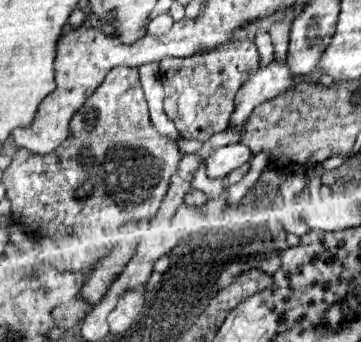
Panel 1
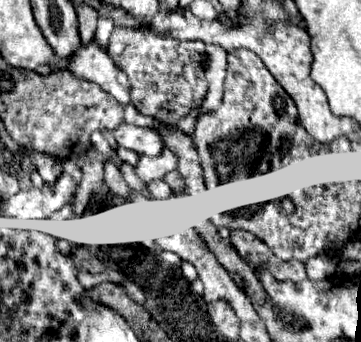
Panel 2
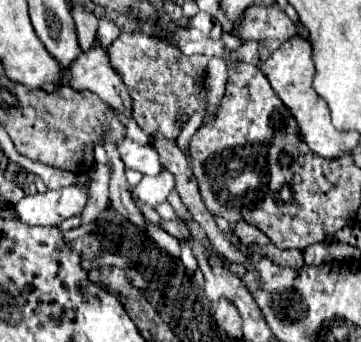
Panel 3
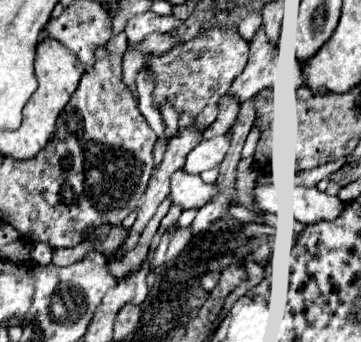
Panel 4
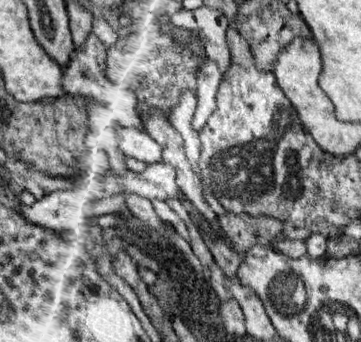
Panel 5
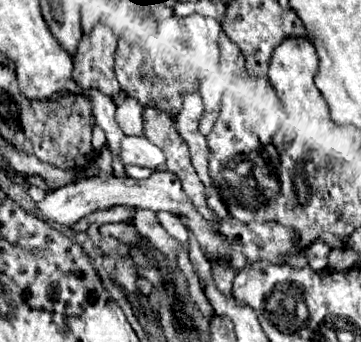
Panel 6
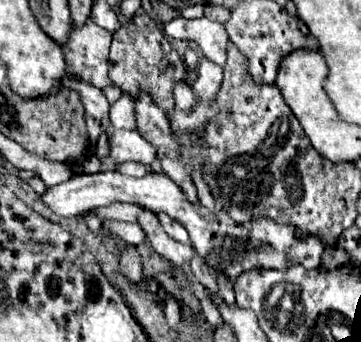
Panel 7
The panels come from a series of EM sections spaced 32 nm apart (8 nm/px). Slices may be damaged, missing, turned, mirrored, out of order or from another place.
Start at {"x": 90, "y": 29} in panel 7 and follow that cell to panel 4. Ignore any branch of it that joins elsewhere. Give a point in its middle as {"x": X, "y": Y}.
{"x": 264, "y": 69}

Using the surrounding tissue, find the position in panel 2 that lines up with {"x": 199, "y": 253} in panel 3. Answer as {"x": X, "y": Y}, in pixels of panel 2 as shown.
{"x": 198, "y": 262}

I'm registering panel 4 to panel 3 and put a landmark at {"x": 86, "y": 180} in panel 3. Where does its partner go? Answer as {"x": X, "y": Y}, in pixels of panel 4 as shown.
{"x": 261, "y": 179}

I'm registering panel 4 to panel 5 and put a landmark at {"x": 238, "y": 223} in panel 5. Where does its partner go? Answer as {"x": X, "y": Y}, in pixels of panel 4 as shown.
{"x": 113, "y": 234}

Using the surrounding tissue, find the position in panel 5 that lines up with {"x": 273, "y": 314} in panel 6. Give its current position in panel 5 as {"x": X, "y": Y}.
{"x": 276, "y": 300}

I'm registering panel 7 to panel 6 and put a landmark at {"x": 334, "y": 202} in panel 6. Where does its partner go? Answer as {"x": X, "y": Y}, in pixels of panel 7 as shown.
{"x": 325, "y": 200}

